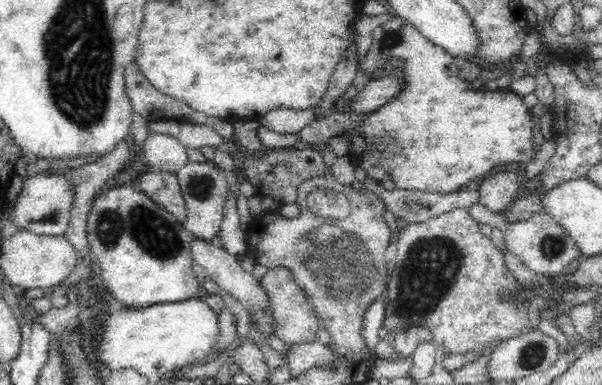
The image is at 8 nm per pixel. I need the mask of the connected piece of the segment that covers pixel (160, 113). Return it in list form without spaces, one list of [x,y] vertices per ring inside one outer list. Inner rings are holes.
[[[134,62],[125,68],[124,80],[134,113],[146,119],[147,122],[173,118],[175,121],[182,120],[212,127],[223,139],[233,137],[233,123],[191,110],[185,103],[161,94],[143,77]]]

